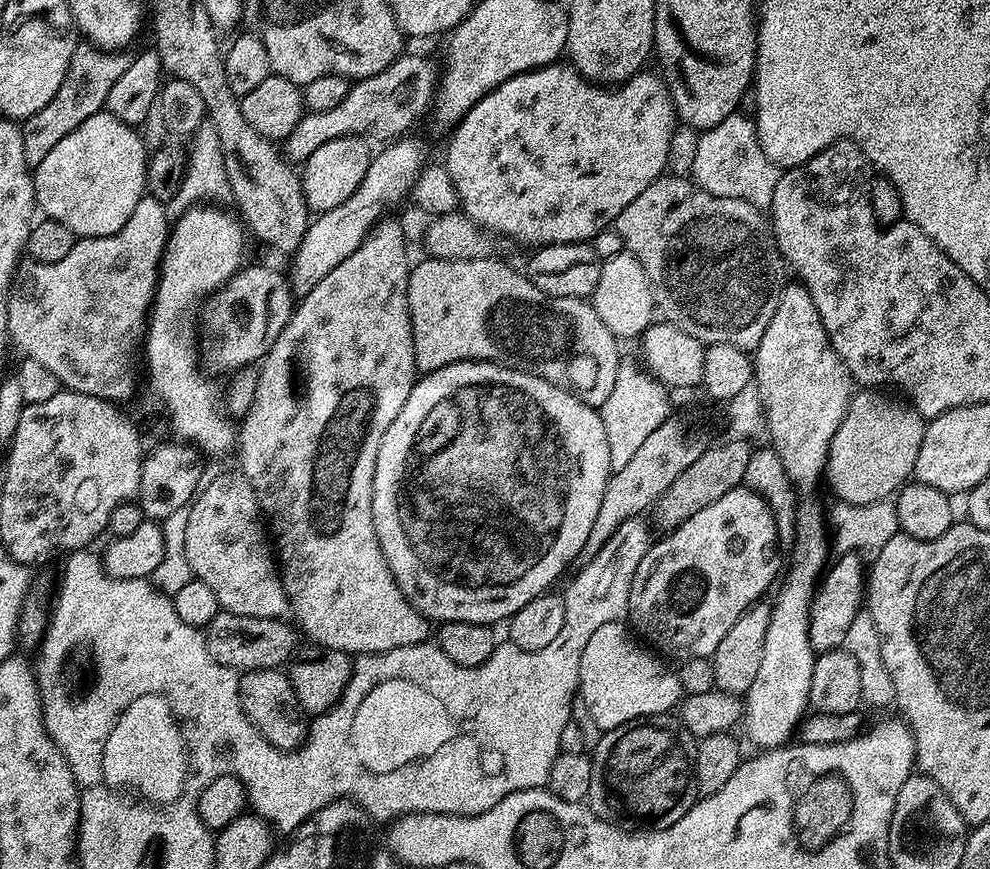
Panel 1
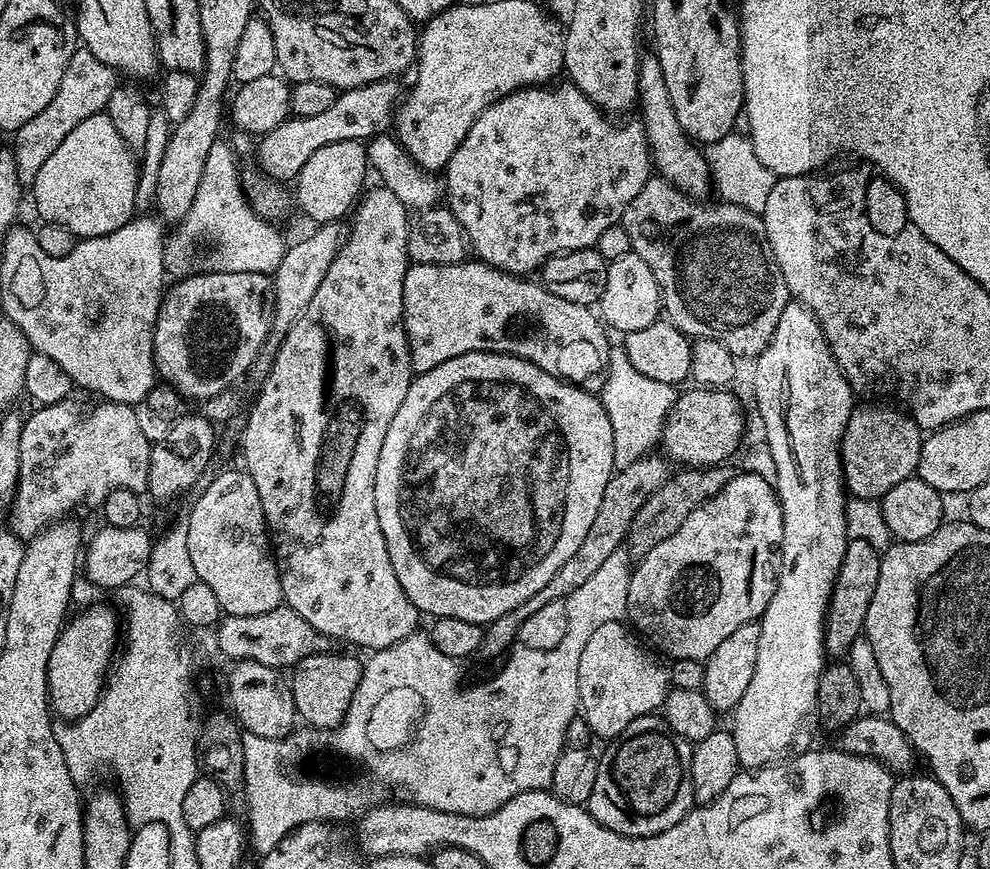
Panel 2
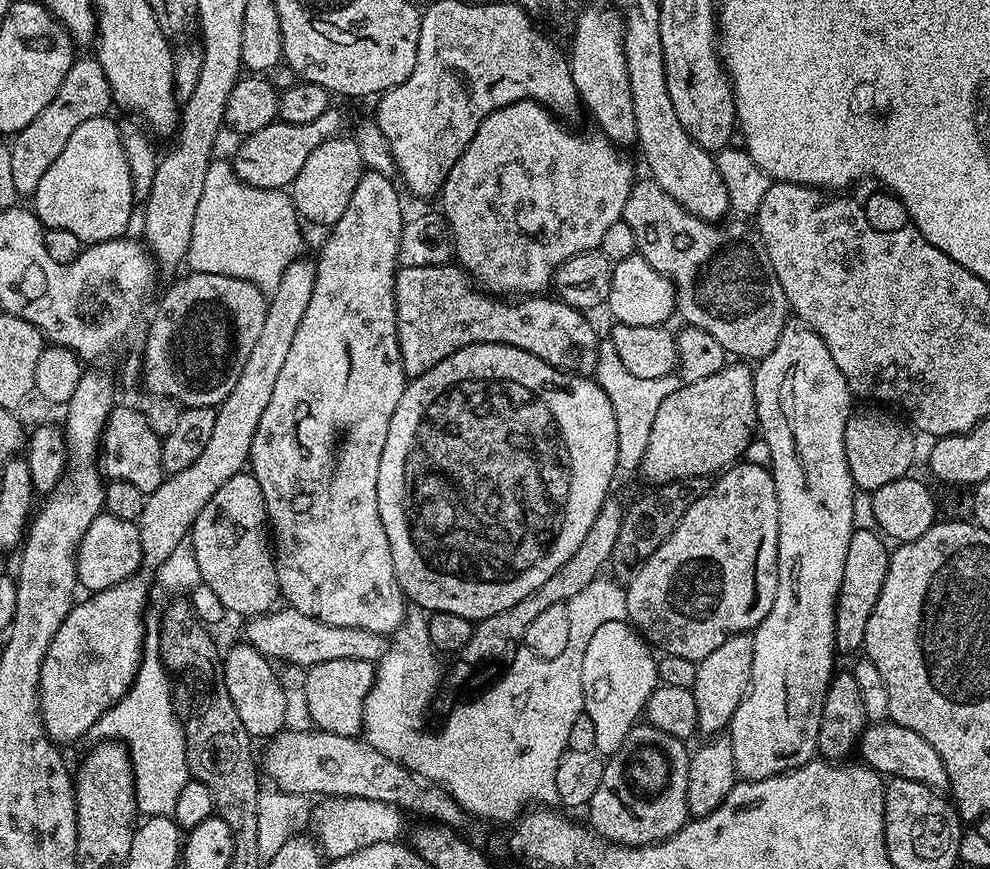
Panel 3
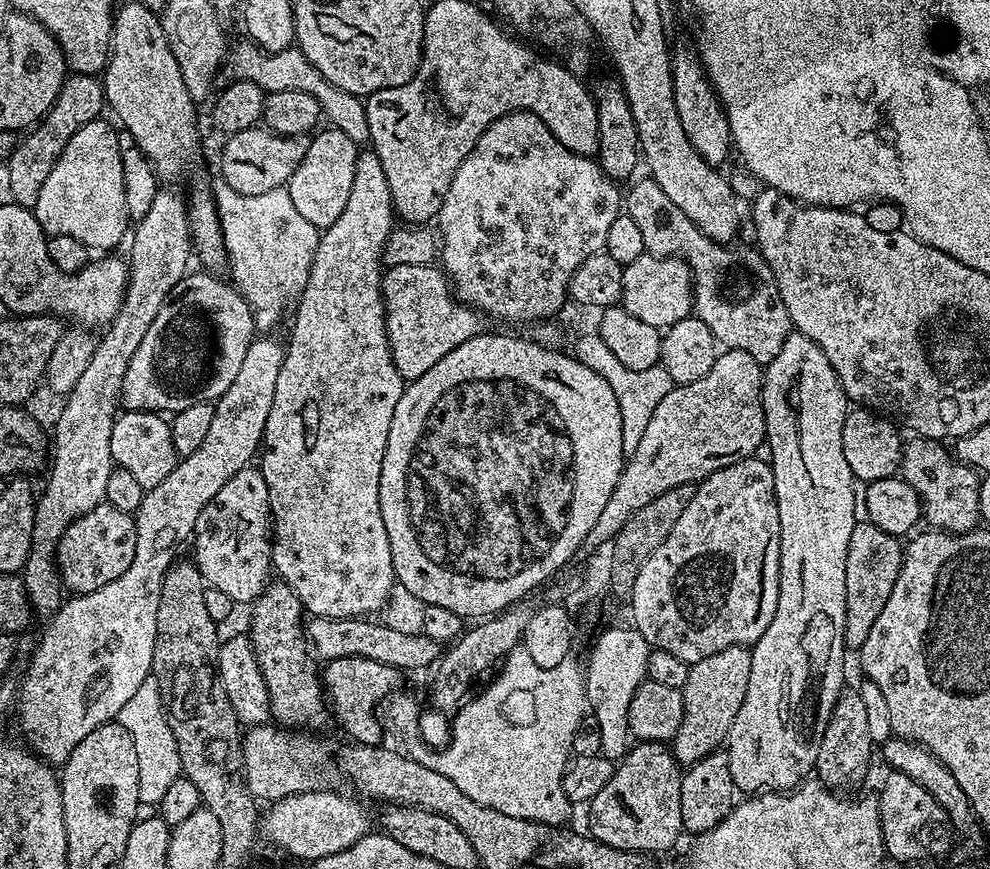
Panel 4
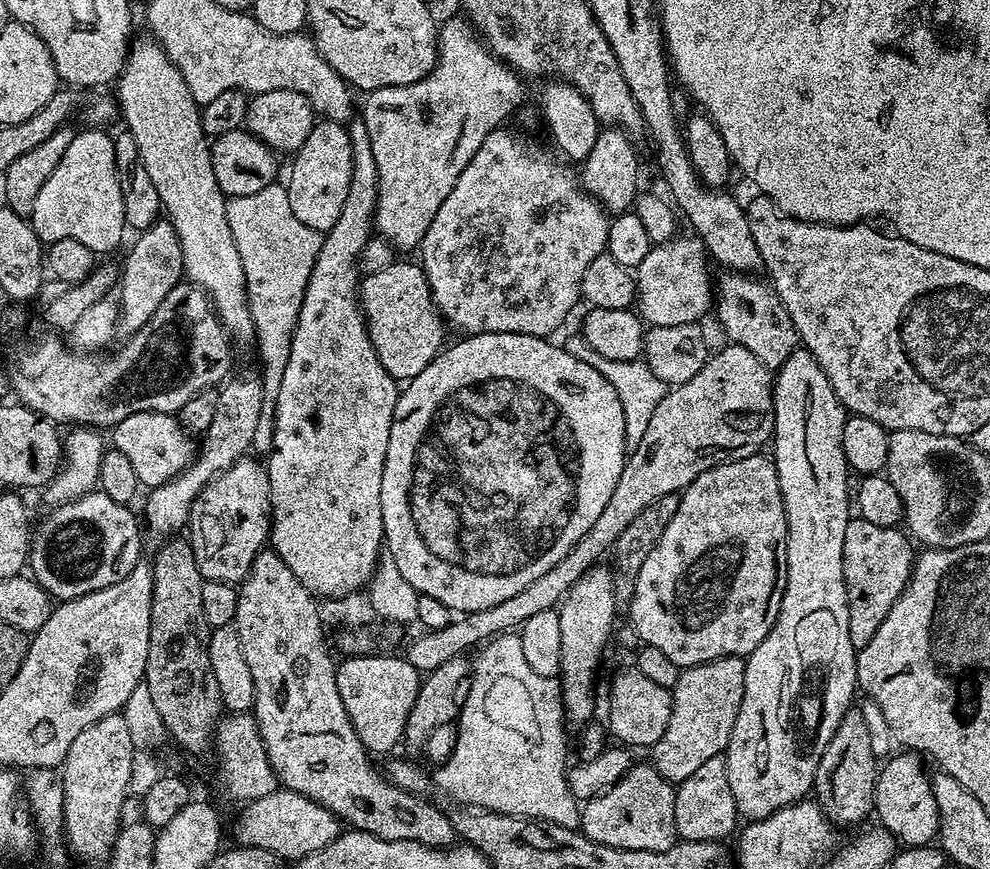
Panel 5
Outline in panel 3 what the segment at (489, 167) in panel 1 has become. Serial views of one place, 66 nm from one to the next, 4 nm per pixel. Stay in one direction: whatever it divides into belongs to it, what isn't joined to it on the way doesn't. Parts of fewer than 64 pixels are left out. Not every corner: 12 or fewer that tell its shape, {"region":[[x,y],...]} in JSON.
{"region":[[536,100],[489,114],[442,189],[489,294],[599,249],[632,164]]}

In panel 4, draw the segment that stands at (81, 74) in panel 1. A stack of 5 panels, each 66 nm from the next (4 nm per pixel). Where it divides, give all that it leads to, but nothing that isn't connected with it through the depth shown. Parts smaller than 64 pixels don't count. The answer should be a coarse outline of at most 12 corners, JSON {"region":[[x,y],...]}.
{"region":[[96,76],[65,79],[8,156],[13,204],[35,209],[66,142],[105,111]]}

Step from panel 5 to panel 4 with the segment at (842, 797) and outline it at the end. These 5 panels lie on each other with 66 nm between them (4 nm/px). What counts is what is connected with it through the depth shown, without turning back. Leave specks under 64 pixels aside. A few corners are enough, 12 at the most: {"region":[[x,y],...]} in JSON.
{"region":[[840,693],[818,746],[815,775],[856,788],[874,760],[866,702]]}

